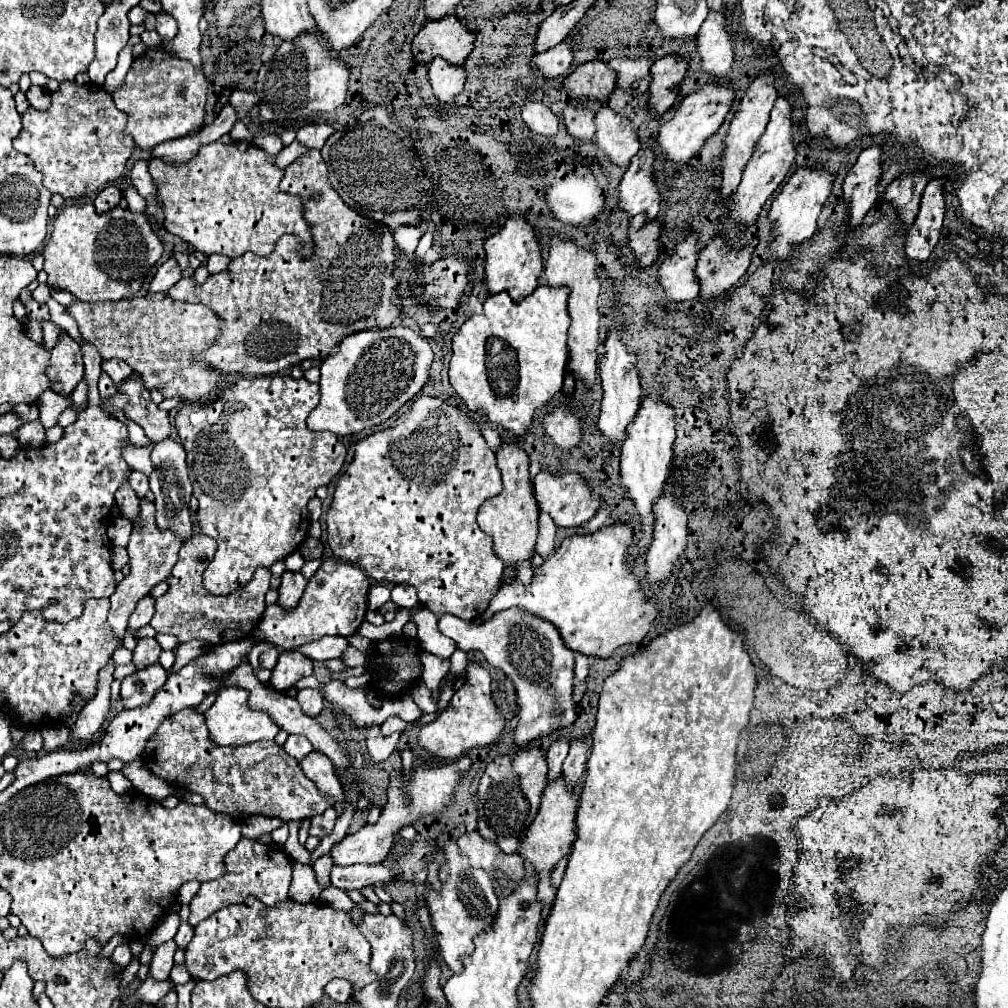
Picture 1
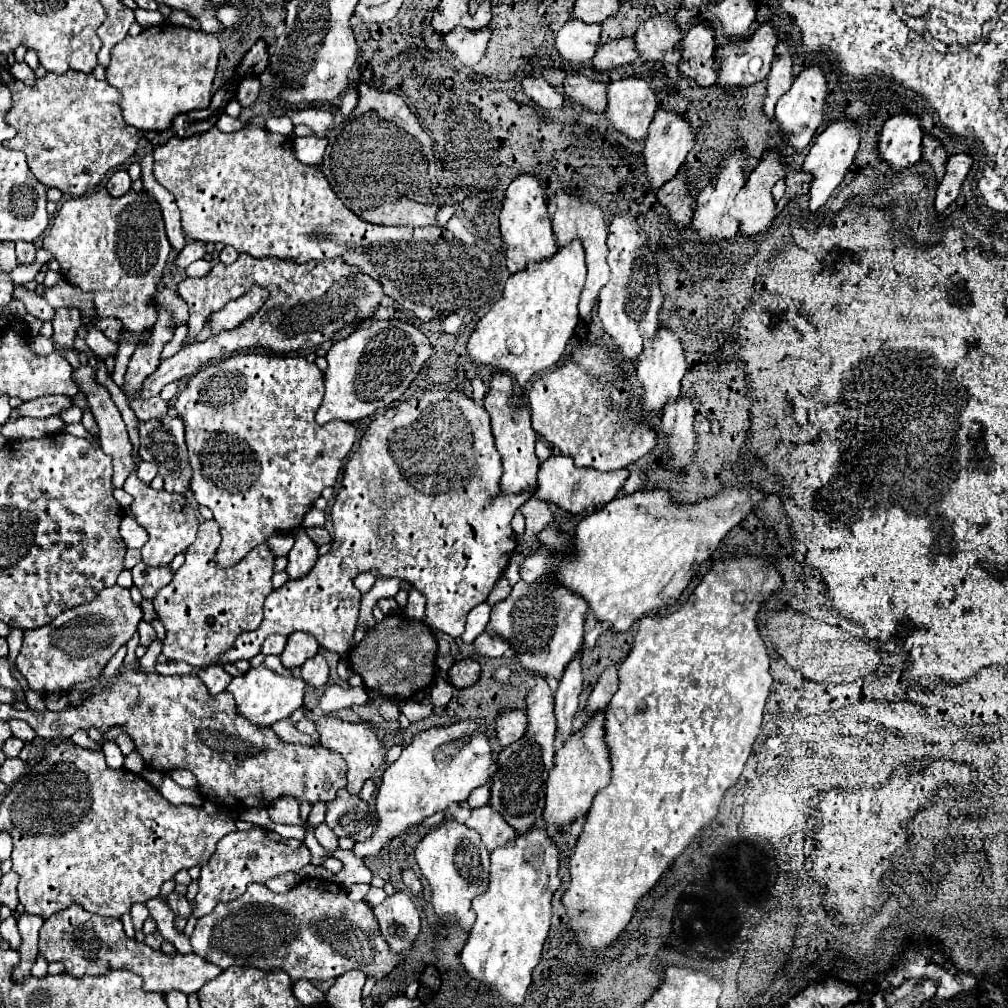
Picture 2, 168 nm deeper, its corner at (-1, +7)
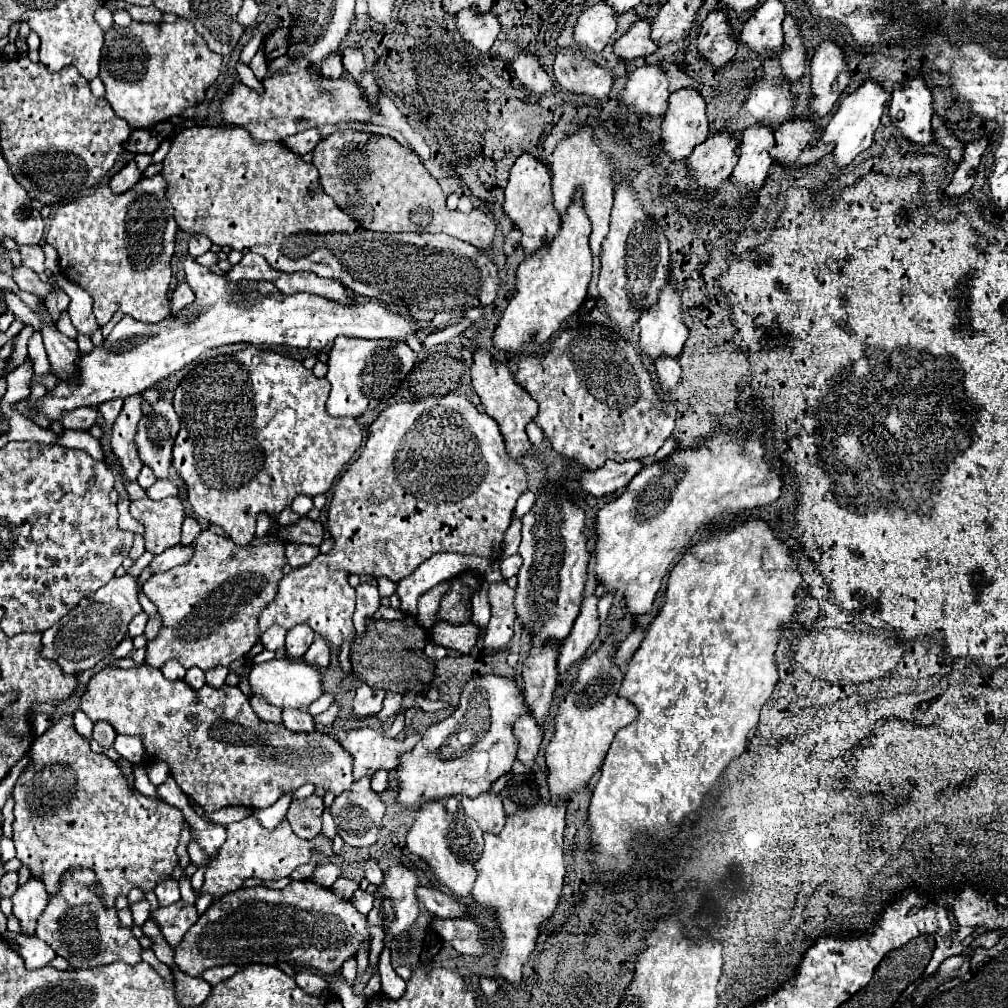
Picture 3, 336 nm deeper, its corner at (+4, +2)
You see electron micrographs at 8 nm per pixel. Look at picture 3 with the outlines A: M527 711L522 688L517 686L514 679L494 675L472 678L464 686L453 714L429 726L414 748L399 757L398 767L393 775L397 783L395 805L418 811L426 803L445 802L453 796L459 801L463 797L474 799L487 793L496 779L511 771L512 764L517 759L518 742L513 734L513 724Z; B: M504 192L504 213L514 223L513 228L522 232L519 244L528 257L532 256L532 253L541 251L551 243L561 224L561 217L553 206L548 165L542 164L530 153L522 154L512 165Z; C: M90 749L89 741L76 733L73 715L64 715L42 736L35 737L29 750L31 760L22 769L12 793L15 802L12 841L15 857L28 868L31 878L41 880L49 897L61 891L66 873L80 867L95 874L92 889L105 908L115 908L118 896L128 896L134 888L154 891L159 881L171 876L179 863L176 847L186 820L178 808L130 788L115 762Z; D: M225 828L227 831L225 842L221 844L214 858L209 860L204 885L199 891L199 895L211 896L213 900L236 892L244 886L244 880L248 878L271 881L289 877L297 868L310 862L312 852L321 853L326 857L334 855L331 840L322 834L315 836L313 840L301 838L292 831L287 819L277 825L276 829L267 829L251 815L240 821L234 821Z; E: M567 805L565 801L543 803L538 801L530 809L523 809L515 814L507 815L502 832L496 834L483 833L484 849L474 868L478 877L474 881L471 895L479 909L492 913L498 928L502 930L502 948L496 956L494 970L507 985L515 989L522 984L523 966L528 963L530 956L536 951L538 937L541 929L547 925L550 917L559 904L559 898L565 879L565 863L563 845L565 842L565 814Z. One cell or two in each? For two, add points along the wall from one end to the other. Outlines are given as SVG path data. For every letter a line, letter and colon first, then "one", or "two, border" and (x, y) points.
A: one
B: one
C: one
D: one
E: one

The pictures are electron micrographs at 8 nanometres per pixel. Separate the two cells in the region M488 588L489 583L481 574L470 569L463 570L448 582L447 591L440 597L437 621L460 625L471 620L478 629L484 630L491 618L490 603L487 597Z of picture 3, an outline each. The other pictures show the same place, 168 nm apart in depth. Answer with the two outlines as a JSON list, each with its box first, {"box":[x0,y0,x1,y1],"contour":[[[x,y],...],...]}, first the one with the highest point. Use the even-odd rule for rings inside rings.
[{"box":[437,570,485,625],"contour":[[[463,570],[458,576],[455,576],[448,582],[448,589],[442,594],[439,601],[439,608],[437,610],[437,621],[448,622],[450,624],[460,625],[471,620],[472,616],[472,602],[474,595],[479,589],[482,589],[482,584],[485,582],[484,577],[474,570]]]},{"box":[471,581,491,630],"contour":[[[488,581],[483,582],[482,589],[479,589],[476,595],[474,595],[472,602],[472,616],[471,622],[476,625],[478,629],[484,630],[491,618],[490,603],[487,597],[489,588]]]}]

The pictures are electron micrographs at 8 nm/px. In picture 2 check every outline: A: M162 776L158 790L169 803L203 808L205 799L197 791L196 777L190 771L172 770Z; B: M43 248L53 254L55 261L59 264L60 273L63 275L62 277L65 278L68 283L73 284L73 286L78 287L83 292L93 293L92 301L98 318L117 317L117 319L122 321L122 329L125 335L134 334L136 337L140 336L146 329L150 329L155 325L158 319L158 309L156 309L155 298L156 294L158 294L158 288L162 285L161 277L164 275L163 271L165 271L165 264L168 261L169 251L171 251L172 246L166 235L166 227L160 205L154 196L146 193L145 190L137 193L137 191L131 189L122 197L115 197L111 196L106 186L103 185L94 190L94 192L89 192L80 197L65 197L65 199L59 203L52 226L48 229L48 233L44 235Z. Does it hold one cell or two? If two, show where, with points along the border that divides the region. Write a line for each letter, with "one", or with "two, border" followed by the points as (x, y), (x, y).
A: two, border (166, 775), (181, 786), (195, 788)
B: one

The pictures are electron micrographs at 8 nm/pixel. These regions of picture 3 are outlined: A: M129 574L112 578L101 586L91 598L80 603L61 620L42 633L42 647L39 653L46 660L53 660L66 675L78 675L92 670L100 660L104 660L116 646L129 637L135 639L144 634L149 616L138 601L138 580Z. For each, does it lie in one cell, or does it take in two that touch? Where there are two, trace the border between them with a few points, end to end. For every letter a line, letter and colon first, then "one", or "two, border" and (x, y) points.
A: two, border (143, 611), (139, 612), (129, 622), (126, 628), (127, 636)

